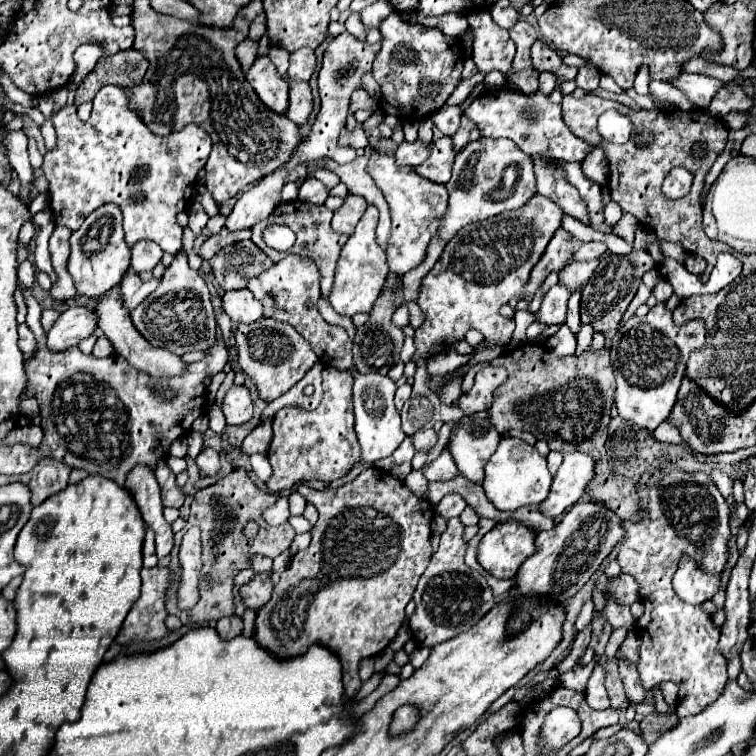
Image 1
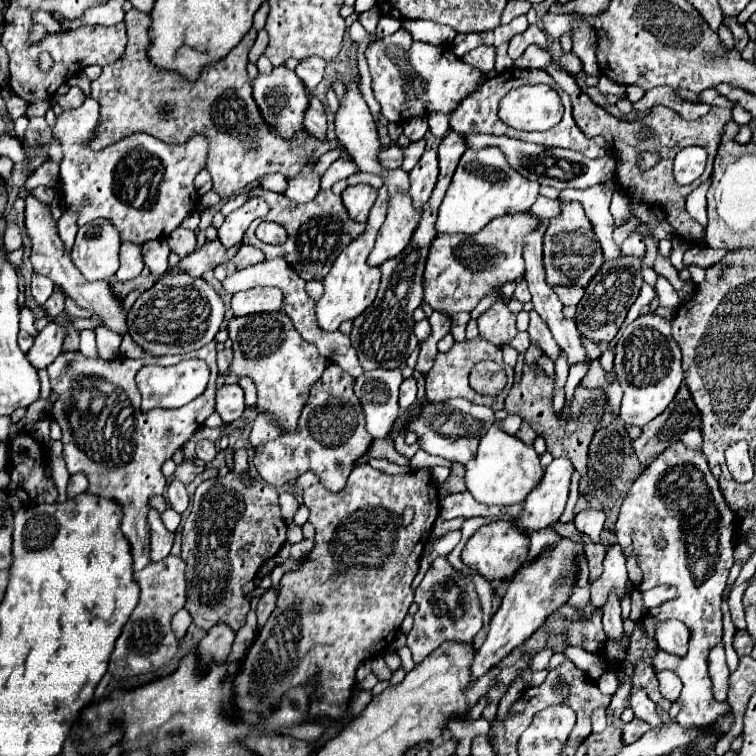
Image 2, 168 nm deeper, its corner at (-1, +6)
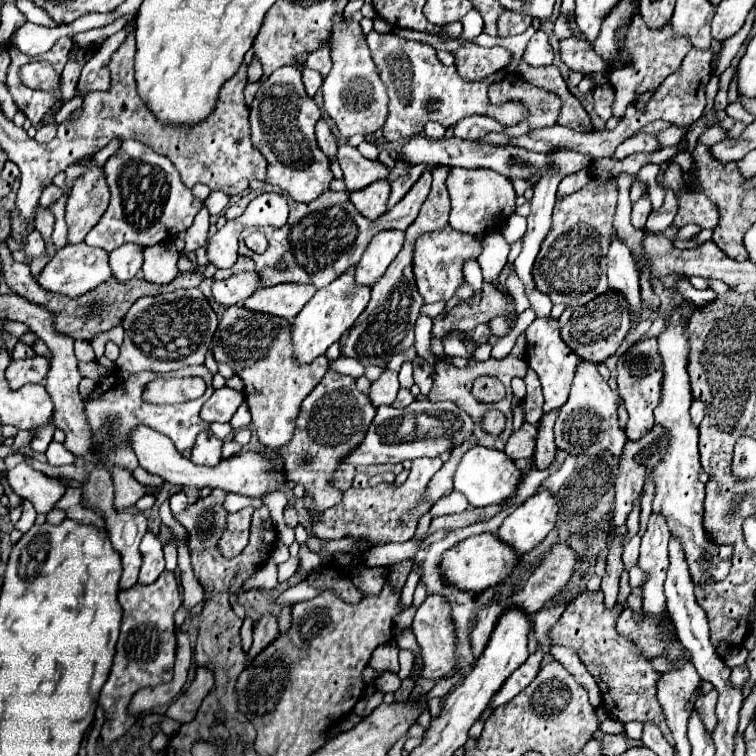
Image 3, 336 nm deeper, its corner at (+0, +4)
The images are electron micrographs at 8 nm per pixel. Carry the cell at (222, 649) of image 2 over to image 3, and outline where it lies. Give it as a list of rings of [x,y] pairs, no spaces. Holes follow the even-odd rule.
[[[198,668],[196,678],[190,684],[190,688],[172,702],[172,706],[168,708],[166,714],[180,724],[192,722],[196,718],[196,712],[198,712],[202,700],[206,698],[206,694],[210,692],[212,686],[214,686],[214,676],[210,676],[210,672],[206,672],[204,668]]]

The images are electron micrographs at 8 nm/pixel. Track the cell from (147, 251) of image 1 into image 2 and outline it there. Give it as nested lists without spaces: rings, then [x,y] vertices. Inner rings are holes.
[[[163,238],[151,240],[143,244],[143,262],[145,266],[151,270],[151,274],[165,274],[167,272],[167,256],[169,256],[171,248]]]

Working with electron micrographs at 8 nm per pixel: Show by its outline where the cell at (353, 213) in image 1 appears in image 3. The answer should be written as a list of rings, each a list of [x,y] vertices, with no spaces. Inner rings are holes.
[[[378,180],[368,188],[350,194],[350,200],[358,208],[358,212],[362,212],[362,216],[366,216],[368,220],[376,220],[386,212],[388,196],[390,196],[390,182]]]

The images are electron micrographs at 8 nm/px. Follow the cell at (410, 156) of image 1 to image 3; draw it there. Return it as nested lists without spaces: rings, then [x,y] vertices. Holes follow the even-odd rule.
[[[342,144],[338,148],[338,164],[344,172],[346,192],[356,192],[370,186],[376,180],[388,178],[390,170],[378,160],[366,160],[354,146]]]

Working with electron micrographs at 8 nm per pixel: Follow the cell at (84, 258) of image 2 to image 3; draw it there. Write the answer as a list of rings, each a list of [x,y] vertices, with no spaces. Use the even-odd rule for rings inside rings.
[[[84,242],[78,246],[66,246],[62,250],[58,250],[54,254],[54,258],[48,262],[48,266],[42,270],[38,284],[44,290],[68,296],[68,298],[78,298],[82,294],[86,294],[90,288],[96,288],[98,284],[102,284],[102,280],[108,280],[112,276],[112,270],[108,266],[108,254],[102,252],[100,248],[92,248],[86,246]]]

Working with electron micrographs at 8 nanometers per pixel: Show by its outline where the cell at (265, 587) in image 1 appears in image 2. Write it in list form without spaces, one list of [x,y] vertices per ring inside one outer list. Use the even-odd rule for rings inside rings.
[[[273,588],[265,590],[265,594],[259,598],[257,602],[257,622],[259,622],[259,628],[263,626],[263,622],[267,622],[271,610],[275,608],[275,602],[277,602],[277,594]]]

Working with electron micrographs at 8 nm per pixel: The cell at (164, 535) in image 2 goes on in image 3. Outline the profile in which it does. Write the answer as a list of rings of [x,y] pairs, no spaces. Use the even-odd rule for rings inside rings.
[[[146,532],[146,536],[140,542],[140,554],[142,554],[142,568],[138,584],[152,584],[164,572],[164,552],[162,544],[158,544],[158,536]]]

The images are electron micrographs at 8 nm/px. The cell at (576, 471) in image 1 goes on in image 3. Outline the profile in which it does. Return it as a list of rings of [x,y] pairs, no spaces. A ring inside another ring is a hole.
[[[540,492],[518,506],[500,526],[498,540],[508,544],[516,556],[524,556],[534,550],[554,528],[558,504],[554,494]]]

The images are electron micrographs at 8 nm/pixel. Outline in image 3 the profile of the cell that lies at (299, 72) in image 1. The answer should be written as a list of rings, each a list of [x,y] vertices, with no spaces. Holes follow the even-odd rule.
[[[310,68],[302,70],[302,80],[304,80],[304,88],[306,88],[308,96],[314,96],[318,92],[318,88],[322,86],[322,76]]]

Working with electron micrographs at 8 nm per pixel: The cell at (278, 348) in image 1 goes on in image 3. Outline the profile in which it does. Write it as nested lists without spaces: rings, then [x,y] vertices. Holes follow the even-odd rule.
[[[244,306],[226,308],[212,340],[216,362],[228,364],[244,382],[244,400],[252,414],[258,440],[268,448],[280,448],[294,436],[296,416],[302,400],[320,384],[328,370],[326,356],[318,356],[314,364],[298,366],[292,358],[290,322],[278,316],[246,310]]]

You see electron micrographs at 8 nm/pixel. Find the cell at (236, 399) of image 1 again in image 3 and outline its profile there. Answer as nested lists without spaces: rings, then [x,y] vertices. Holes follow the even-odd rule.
[[[224,386],[220,390],[214,390],[214,394],[204,402],[200,410],[200,418],[208,424],[212,422],[230,422],[238,406],[244,402],[244,394]]]

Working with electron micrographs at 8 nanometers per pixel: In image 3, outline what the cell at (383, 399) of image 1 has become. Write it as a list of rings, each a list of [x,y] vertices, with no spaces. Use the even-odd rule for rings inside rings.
[[[384,370],[380,374],[380,378],[370,388],[370,400],[374,402],[374,406],[392,404],[398,388],[400,388],[398,386],[398,374],[392,370]]]

